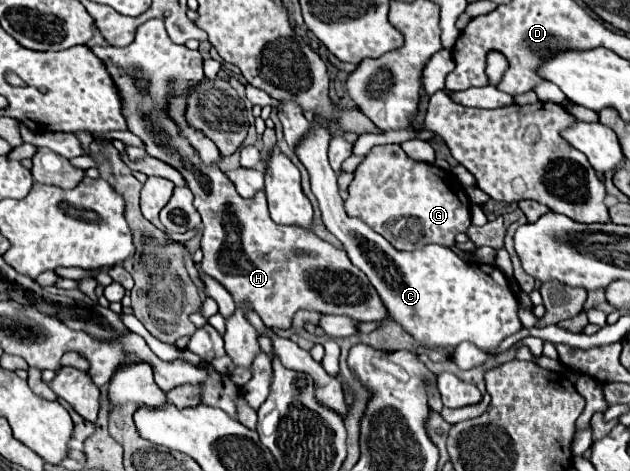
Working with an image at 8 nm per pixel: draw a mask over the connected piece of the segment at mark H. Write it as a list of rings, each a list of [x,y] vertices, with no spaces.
[[[157,19],[143,23],[135,33],[135,41],[127,47],[93,45],[91,51],[105,65],[121,95],[121,115],[125,115],[127,131],[143,141],[147,155],[175,167],[193,191],[193,205],[203,219],[201,269],[217,279],[235,301],[235,313],[227,317],[223,339],[225,351],[237,367],[251,367],[251,359],[259,351],[259,331],[247,321],[247,309],[253,309],[265,327],[279,329],[289,329],[299,309],[347,315],[359,321],[383,321],[389,317],[375,287],[349,261],[345,251],[335,249],[303,227],[273,223],[263,191],[257,191],[251,199],[239,197],[227,175],[213,163],[205,165],[181,135],[181,129],[169,117],[167,105],[173,95],[205,79],[199,51],[175,45]]]

